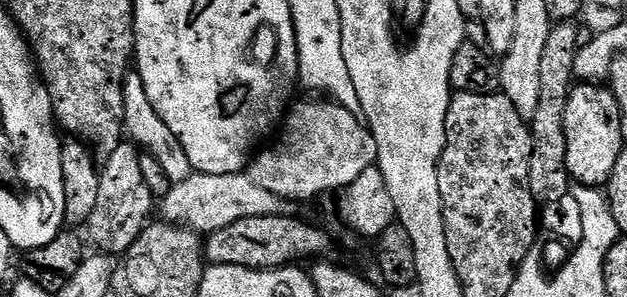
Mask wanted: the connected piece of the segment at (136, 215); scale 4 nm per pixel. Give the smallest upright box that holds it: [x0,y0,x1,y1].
[85,141,153,257]

